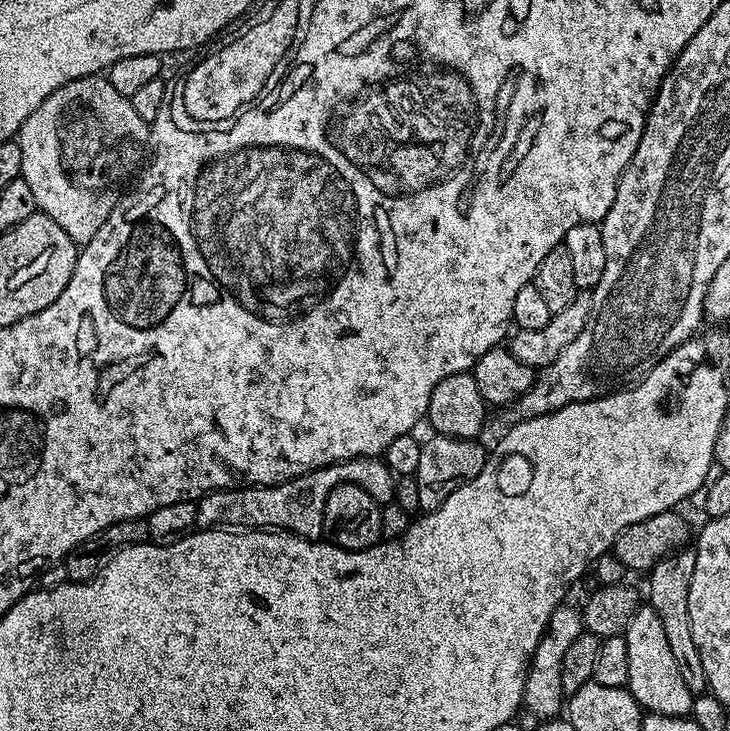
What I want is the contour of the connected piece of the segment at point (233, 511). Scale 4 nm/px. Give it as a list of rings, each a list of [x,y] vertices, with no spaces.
[[[361,456],[358,460],[327,464],[325,468],[308,472],[284,484],[225,488],[200,497],[196,504],[195,527],[200,530],[221,526],[239,526],[244,530],[283,530],[303,536],[306,540],[319,541],[325,535],[326,498],[330,498],[330,490],[334,490],[334,486],[362,486],[362,490],[366,490],[376,504],[383,506],[395,501],[397,479],[383,459]]]

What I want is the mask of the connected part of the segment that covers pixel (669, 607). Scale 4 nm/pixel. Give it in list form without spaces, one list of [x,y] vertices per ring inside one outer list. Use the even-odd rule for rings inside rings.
[[[685,546],[679,552],[672,552],[669,556],[663,556],[651,572],[647,573],[648,600],[647,603],[658,614],[662,622],[666,639],[670,641],[670,650],[674,653],[674,659],[678,670],[682,673],[682,679],[686,686],[694,694],[700,694],[707,689],[706,670],[702,670],[702,657],[698,655],[698,646],[694,646],[694,634],[690,634],[690,578],[694,578],[695,547]]]

